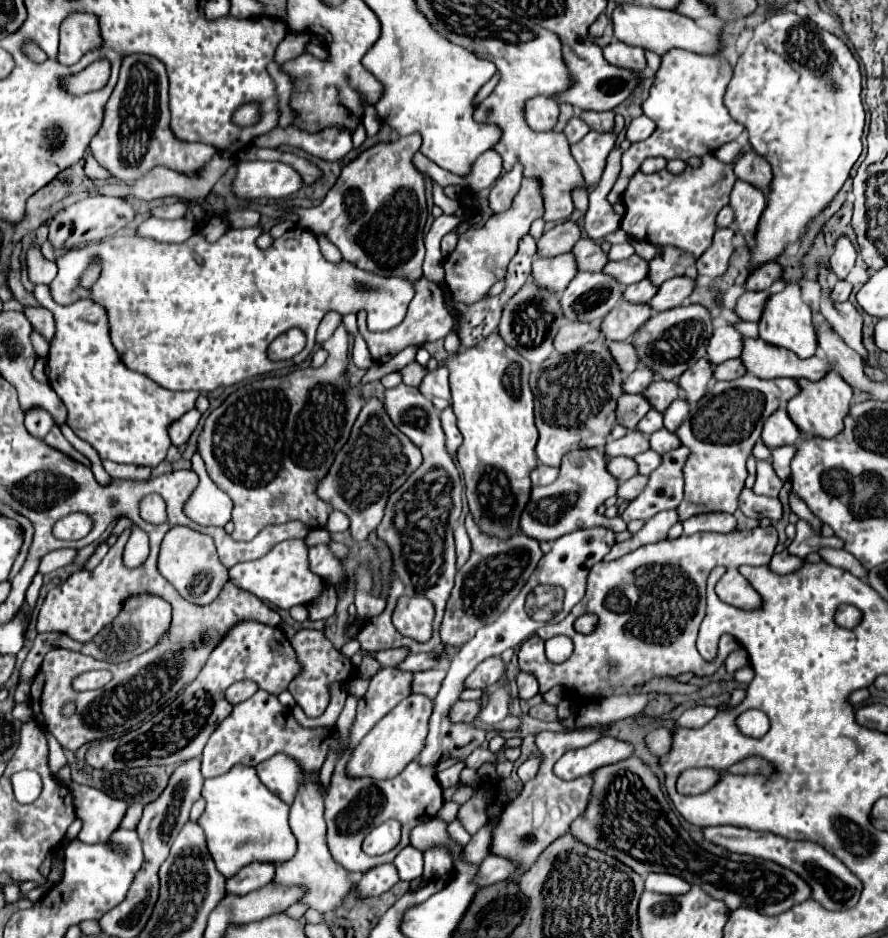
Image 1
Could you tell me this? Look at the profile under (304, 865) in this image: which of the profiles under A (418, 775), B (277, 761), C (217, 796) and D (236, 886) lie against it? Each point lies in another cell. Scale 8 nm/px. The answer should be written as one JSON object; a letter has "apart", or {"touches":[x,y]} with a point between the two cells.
{"A":{"touches":[327,843]},"B":{"touches":[304,786]},"C":{"touches":[293,834]},"D":{"touches":[275,872]}}

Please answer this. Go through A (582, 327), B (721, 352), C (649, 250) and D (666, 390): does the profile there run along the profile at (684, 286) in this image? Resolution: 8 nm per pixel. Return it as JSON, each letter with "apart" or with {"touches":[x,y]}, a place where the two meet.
{"A":"apart","B":"apart","C":"apart","D":"apart"}

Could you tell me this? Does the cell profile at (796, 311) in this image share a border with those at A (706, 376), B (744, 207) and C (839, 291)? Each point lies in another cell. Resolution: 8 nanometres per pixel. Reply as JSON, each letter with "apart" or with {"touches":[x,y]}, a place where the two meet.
{"A":"apart","B":"apart","C":"apart"}

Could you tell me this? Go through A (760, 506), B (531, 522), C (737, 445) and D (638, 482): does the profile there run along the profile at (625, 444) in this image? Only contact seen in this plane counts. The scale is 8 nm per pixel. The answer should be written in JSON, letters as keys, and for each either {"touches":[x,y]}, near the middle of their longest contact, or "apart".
{"A":"apart","B":{"touches":[605,452]},"C":"apart","D":"apart"}

